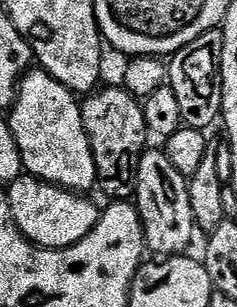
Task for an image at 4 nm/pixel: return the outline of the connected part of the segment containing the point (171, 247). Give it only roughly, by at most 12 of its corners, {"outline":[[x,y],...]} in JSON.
{"outline":[[146,148],[137,172],[145,248],[186,252],[195,226],[189,178],[164,148]]}

